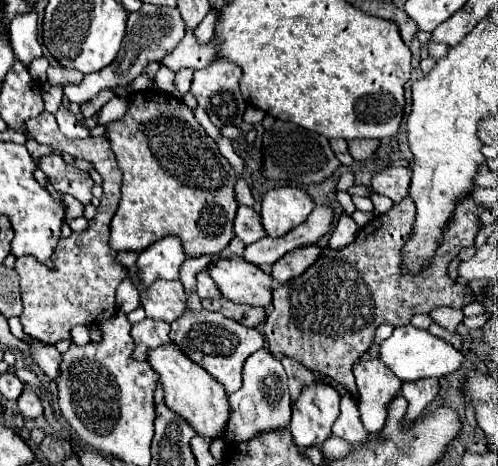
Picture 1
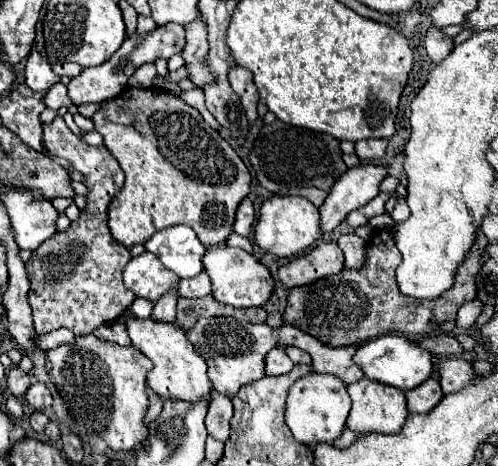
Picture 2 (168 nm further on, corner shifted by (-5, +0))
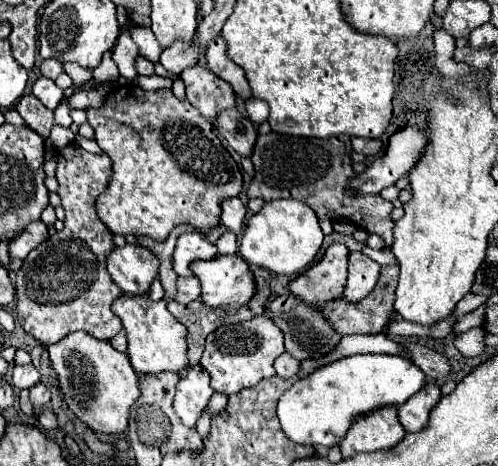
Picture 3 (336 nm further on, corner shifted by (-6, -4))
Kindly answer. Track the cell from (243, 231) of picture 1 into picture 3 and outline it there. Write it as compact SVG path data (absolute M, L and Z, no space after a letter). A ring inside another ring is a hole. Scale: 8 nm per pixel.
M239 198L223 200L223 204L221 204L221 224L227 226L231 232L237 234L243 228L245 216L247 216L247 208Z

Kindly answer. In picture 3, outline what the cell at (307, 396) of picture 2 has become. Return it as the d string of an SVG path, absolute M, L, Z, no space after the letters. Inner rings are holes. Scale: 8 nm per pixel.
M355 354L321 366L313 374L297 380L281 396L277 406L281 426L295 444L339 446L357 416L367 416L385 406L401 406L423 388L425 376L413 366L403 356L387 354Z

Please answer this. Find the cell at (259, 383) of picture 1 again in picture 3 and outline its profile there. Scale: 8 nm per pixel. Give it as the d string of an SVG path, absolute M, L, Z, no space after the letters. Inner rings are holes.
M283 352L283 354L275 360L275 370L277 370L277 374L279 374L281 378L291 378L291 376L295 376L295 374L299 372L299 366L301 366L301 362L295 360L293 356L287 356L287 352Z

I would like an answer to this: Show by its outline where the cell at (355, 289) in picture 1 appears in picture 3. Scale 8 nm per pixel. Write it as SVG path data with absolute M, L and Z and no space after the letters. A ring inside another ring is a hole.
M383 266L377 286L373 288L373 292L363 302L347 304L343 298L331 300L321 308L323 316L327 318L327 322L331 322L331 326L337 332L343 332L343 336L347 336L347 334L379 334L379 332L383 332L385 326L391 320L391 314L393 314L393 300L395 300L393 292L395 292L395 284L397 284L397 274L399 274L397 266L393 266L393 268Z

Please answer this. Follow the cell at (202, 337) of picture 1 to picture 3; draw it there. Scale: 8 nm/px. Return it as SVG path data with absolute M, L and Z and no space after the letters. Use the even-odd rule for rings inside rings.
M255 316L249 322L219 326L211 336L207 336L201 366L211 374L213 390L231 396L243 388L255 386L259 380L271 378L273 362L283 352L283 332L267 316Z

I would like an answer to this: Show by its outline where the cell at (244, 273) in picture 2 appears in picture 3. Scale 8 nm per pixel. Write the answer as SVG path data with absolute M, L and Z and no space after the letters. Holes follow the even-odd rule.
M217 256L215 260L195 260L191 272L201 282L201 300L207 306L247 304L255 294L255 278L241 256Z

